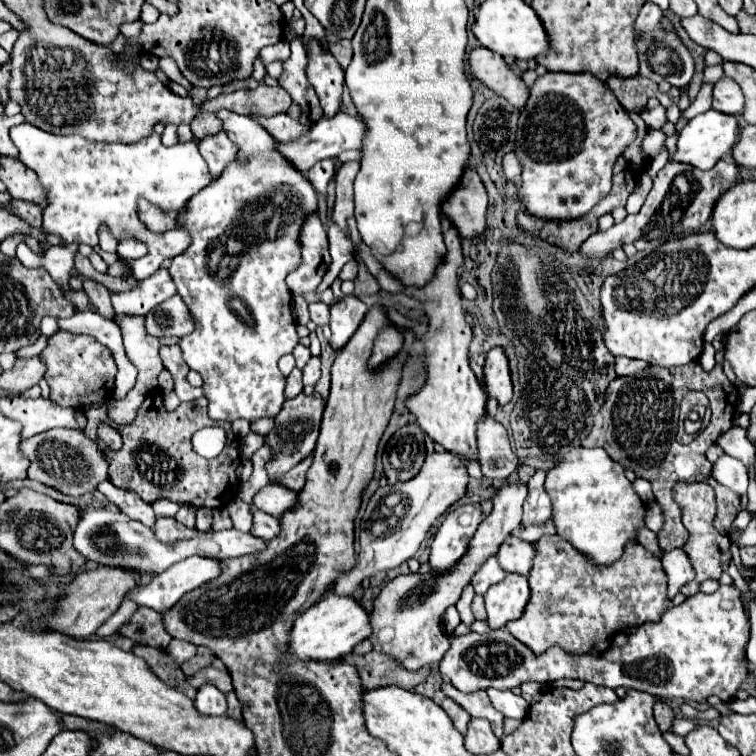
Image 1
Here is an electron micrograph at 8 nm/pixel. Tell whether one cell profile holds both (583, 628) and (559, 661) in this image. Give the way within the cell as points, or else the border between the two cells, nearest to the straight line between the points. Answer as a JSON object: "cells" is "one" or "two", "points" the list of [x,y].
{"cells":"two","points":[[506,627],[509,634],[527,646],[535,656],[540,656],[551,648],[559,647],[571,656],[591,655],[597,657],[606,652],[612,645]]}

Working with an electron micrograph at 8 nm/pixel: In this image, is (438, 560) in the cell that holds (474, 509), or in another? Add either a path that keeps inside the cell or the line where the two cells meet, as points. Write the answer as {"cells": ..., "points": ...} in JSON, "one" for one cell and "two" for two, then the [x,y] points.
{"cells":"one","points":[[453,517]]}

